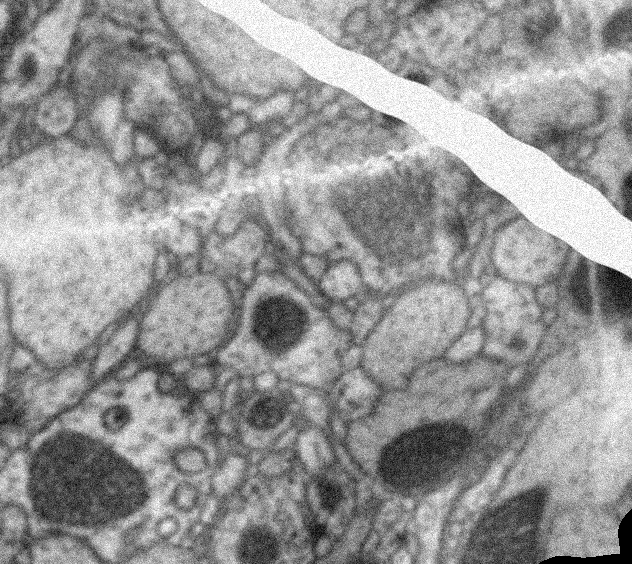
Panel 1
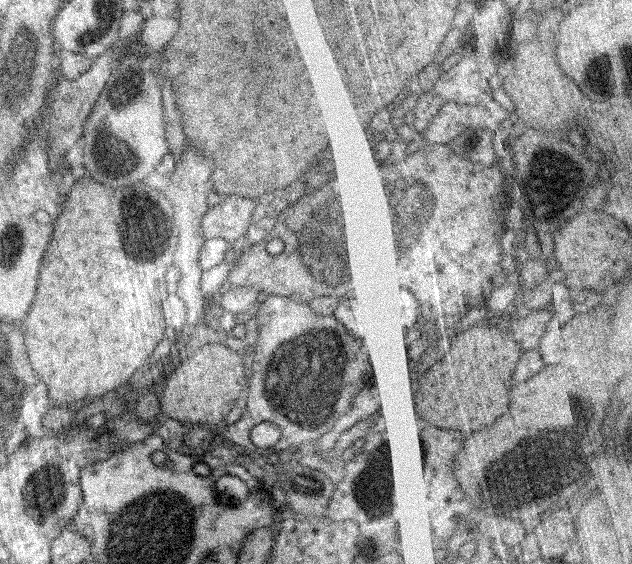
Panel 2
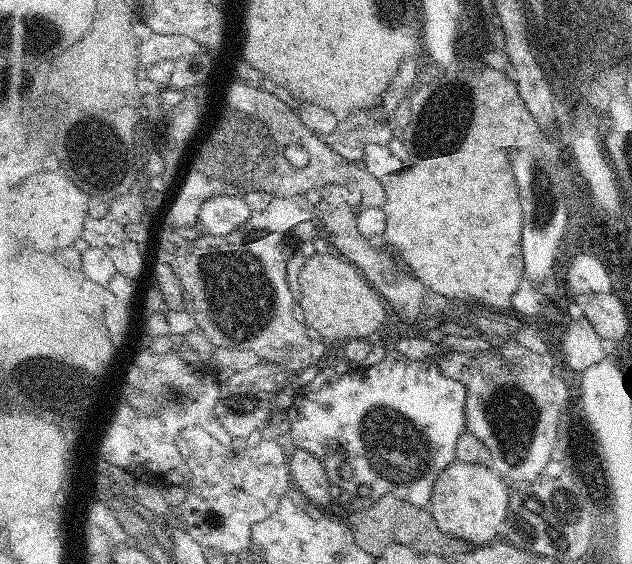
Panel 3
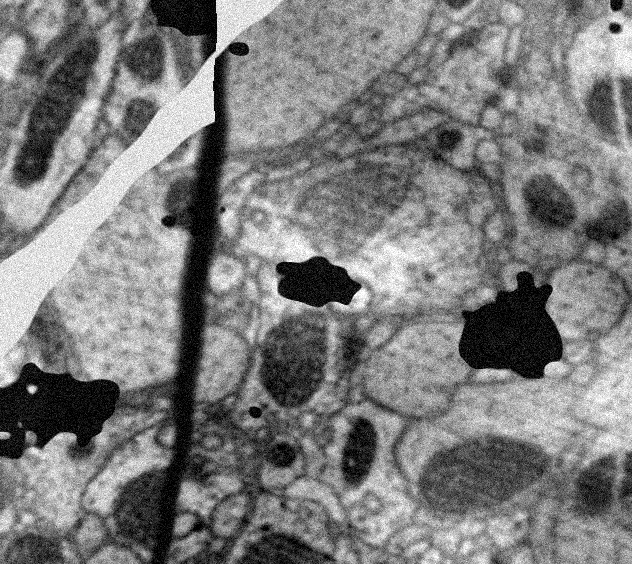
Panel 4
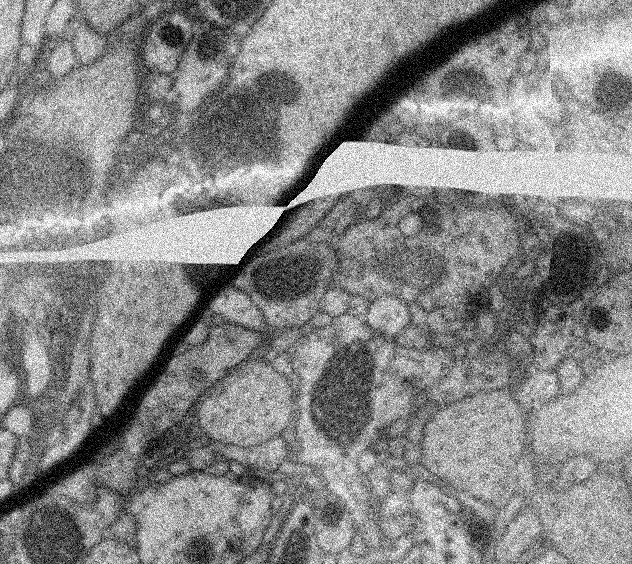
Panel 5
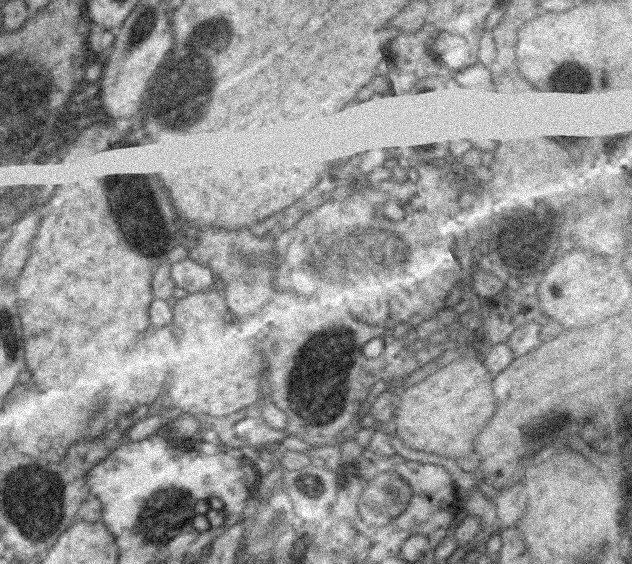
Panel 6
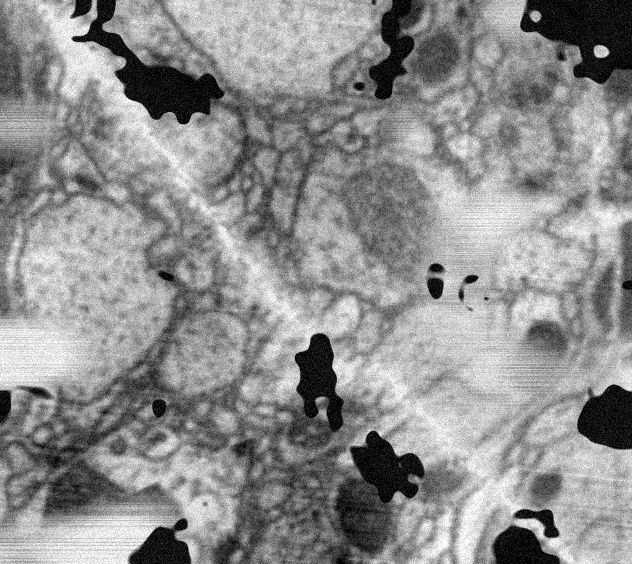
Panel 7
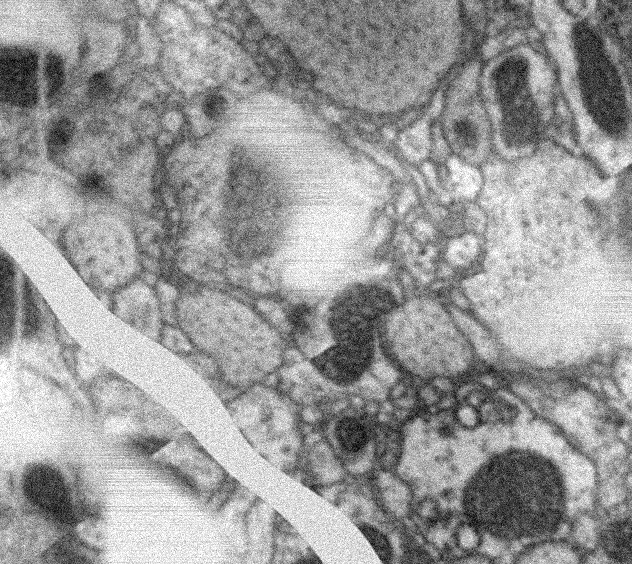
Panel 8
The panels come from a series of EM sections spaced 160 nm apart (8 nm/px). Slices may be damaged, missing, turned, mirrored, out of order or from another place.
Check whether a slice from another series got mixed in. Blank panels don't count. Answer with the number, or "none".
none

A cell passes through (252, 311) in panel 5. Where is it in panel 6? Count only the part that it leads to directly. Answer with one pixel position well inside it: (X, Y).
(189, 275)

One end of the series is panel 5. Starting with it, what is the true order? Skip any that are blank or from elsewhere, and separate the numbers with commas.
5, 6, 3, 2, 4, 8, 1, 7

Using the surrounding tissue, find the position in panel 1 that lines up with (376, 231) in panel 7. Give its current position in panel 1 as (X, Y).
(376, 205)

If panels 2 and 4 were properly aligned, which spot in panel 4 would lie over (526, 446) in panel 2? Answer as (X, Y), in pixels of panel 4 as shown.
(485, 446)

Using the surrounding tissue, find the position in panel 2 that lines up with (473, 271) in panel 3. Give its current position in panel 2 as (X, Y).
(80, 360)

